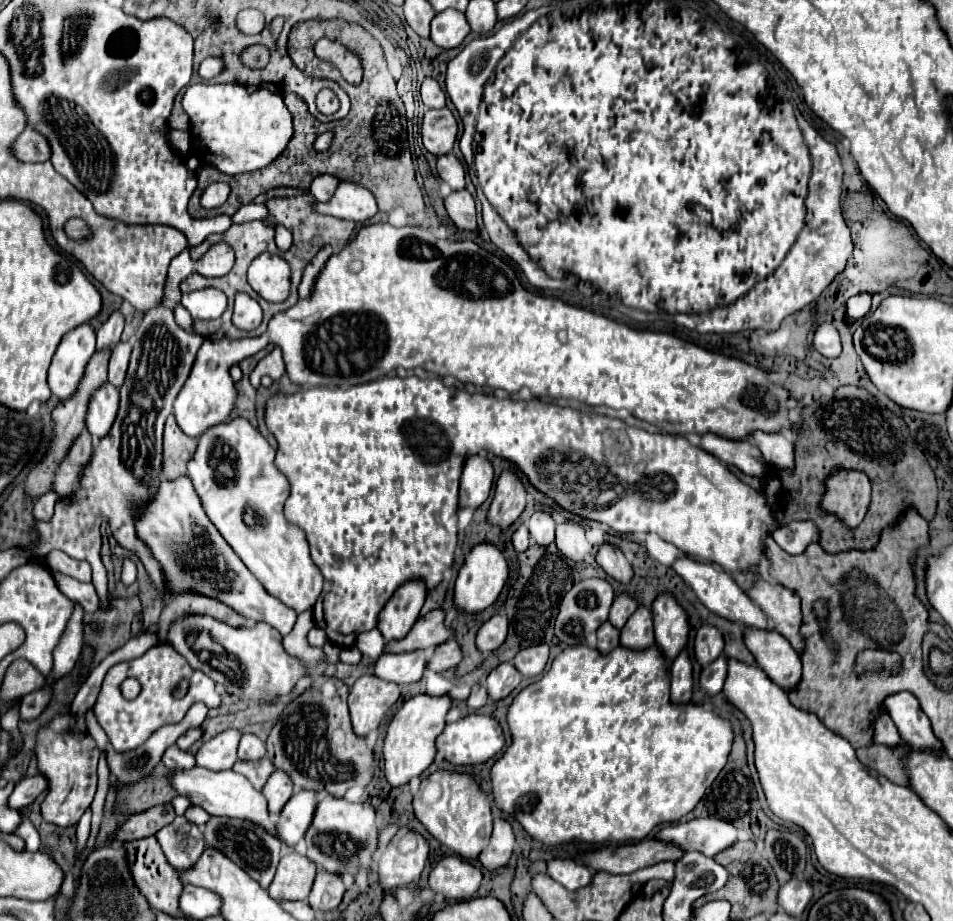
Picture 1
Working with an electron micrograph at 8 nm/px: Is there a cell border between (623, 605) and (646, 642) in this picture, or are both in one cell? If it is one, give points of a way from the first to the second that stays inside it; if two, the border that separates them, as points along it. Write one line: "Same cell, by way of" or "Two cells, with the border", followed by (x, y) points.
Two cells, with the border (620, 629), (622, 629), (626, 625), (626, 622), (630, 619), (630, 616), (634, 614), (634, 612), (639, 608), (639, 606)

